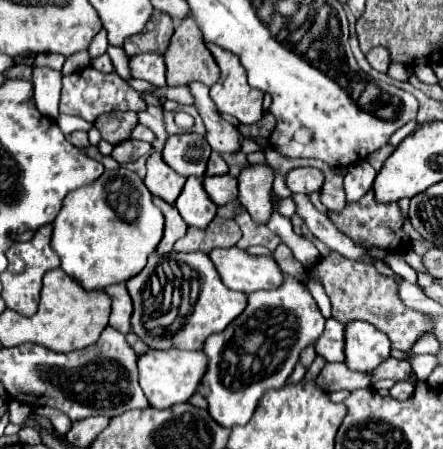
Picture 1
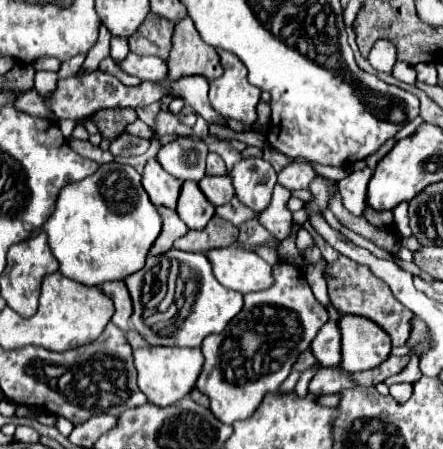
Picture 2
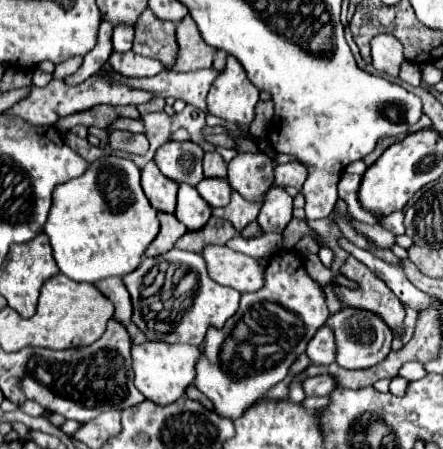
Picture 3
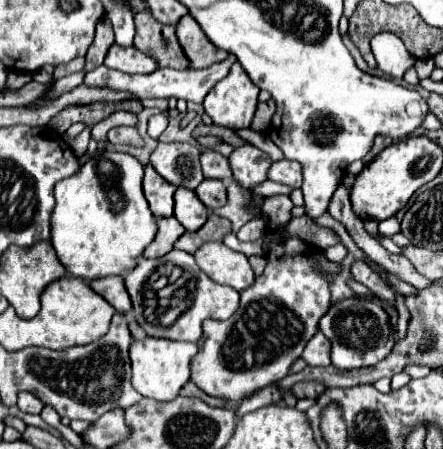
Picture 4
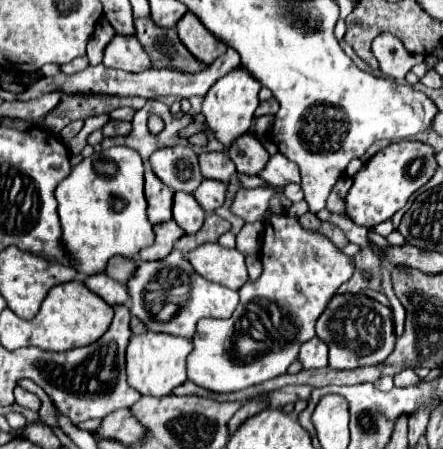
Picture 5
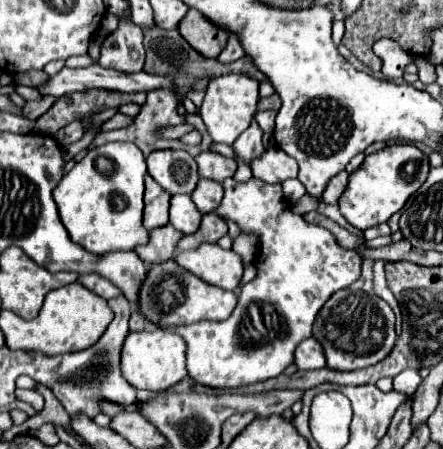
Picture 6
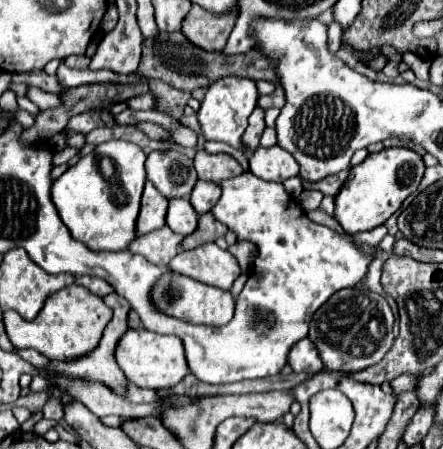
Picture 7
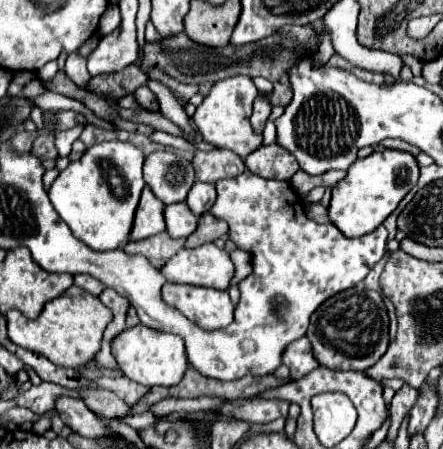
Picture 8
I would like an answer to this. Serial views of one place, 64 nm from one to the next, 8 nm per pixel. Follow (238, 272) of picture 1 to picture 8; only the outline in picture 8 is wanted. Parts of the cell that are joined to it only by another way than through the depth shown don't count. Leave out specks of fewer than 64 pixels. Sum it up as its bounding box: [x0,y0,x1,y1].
[162,244,234,290]

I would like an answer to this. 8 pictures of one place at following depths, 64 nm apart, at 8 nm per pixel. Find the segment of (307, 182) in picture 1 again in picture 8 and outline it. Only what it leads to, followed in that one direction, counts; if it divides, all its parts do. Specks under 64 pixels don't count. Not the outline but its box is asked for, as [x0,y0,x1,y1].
[244,144,298,180]

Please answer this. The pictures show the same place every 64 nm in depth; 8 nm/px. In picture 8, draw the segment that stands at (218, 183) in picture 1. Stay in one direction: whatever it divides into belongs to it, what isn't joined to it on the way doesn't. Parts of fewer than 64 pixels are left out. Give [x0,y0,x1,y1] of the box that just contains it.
[186,182,216,216]

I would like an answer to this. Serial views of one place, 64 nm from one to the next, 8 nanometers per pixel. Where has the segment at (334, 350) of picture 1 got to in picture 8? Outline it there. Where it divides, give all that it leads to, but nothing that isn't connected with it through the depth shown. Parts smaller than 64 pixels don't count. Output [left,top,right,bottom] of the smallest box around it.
[282,338,320,380]

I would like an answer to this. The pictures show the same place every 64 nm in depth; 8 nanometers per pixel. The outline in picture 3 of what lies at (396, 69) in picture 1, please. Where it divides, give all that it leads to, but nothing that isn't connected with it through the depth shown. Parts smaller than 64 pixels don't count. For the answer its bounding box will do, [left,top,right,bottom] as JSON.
[398,62,422,86]

